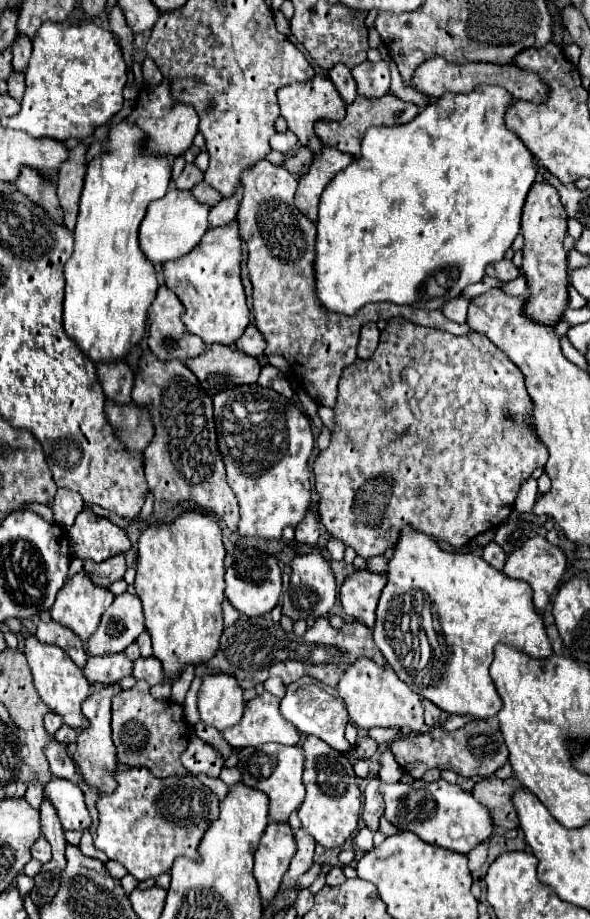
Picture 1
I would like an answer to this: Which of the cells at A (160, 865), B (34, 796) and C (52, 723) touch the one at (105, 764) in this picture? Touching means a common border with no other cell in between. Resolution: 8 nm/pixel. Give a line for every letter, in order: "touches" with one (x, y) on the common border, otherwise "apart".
A: touches (115, 783)
B: apart
C: apart

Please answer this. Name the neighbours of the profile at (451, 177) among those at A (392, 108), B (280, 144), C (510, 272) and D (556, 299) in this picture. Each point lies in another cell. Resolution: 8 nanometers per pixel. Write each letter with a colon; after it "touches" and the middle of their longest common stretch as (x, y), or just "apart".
A: touches (382, 125)
B: apart
C: touches (492, 263)
D: touches (523, 206)

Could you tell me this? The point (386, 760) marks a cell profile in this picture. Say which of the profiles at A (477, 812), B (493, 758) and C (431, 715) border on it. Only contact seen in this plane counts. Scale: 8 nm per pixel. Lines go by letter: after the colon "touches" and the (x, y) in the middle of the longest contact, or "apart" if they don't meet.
A: touches (391, 782)
B: touches (394, 758)
C: apart

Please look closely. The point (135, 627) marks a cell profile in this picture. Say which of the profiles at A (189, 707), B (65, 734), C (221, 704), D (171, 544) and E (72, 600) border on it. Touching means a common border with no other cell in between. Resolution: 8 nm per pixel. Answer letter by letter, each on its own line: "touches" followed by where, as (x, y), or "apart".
A: apart
B: apart
C: apart
D: touches (142, 610)
E: touches (100, 619)

